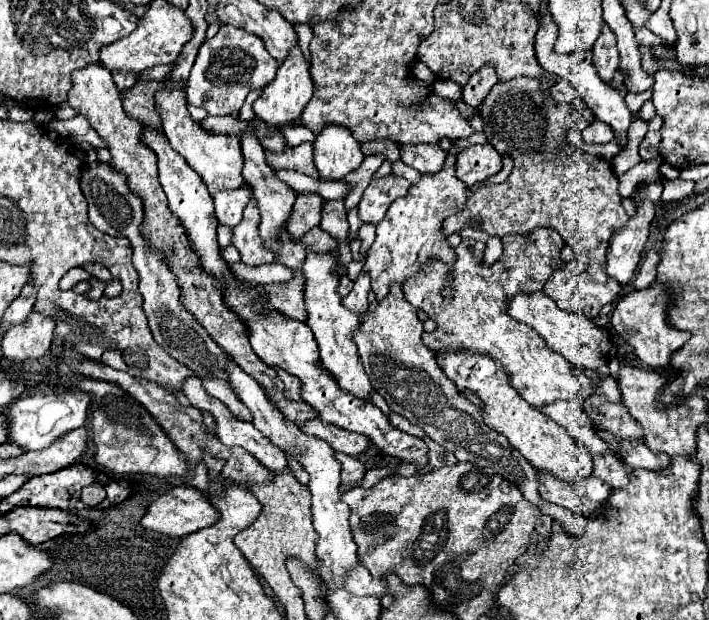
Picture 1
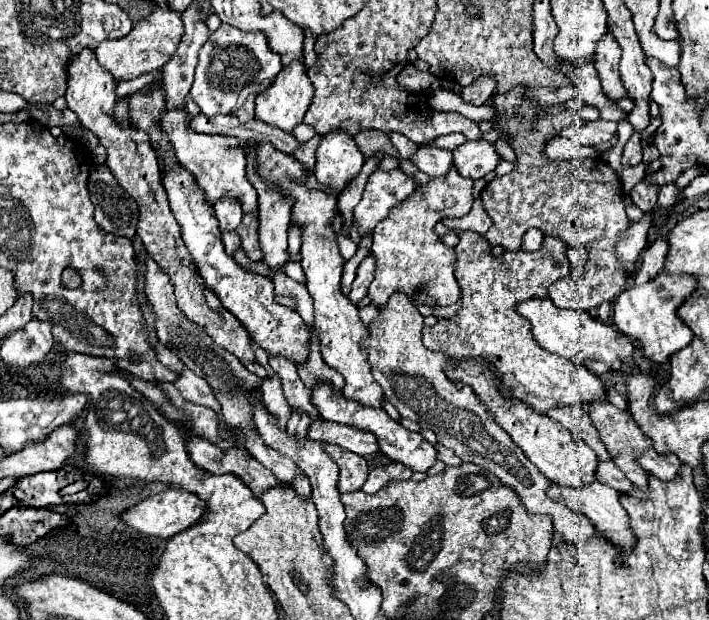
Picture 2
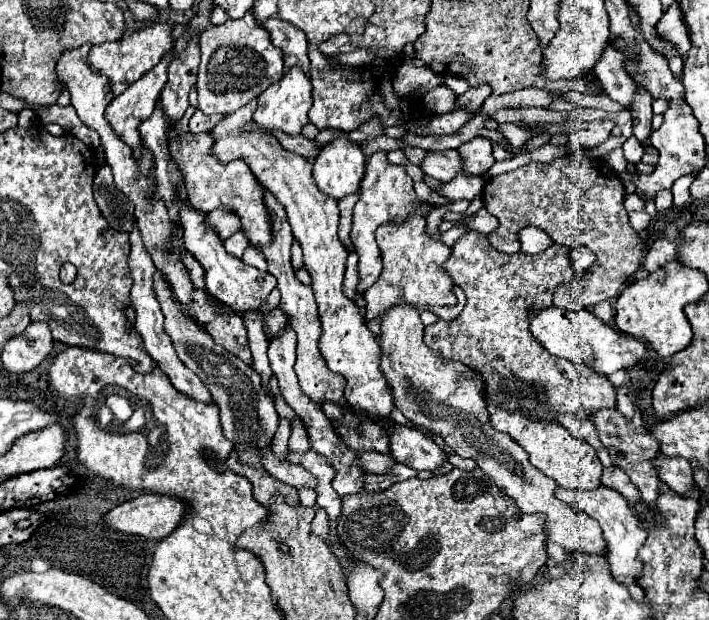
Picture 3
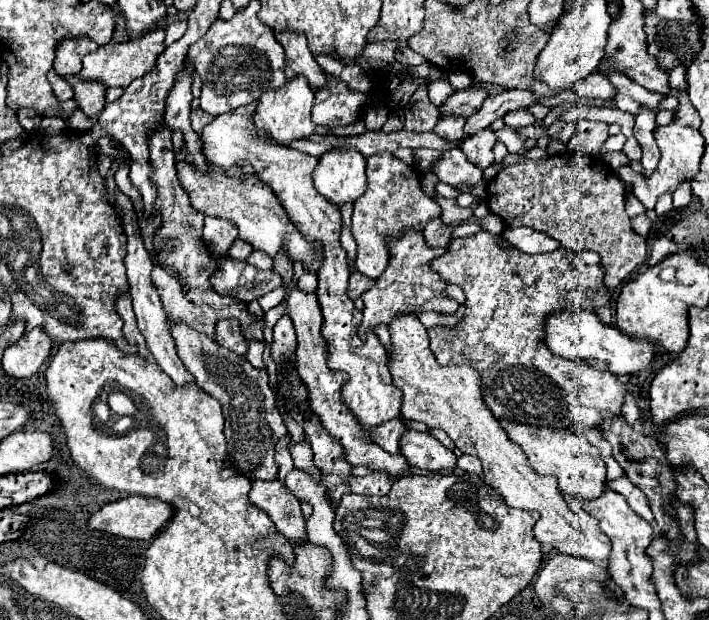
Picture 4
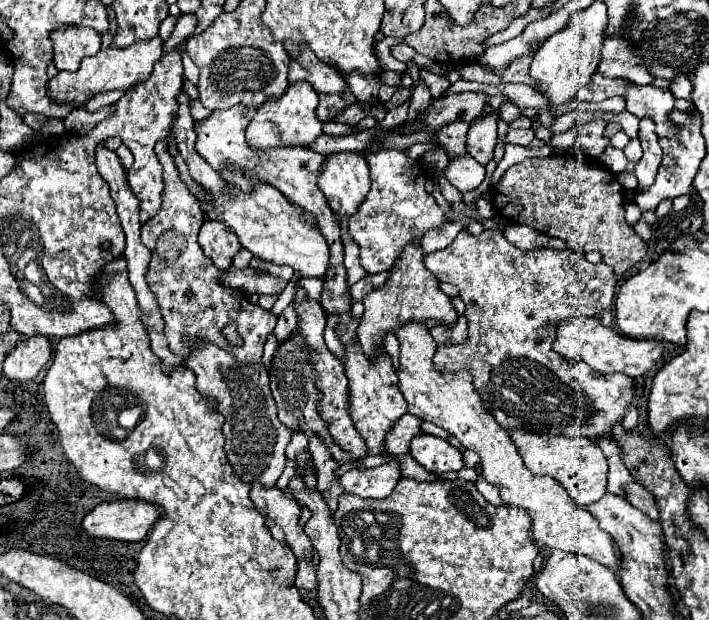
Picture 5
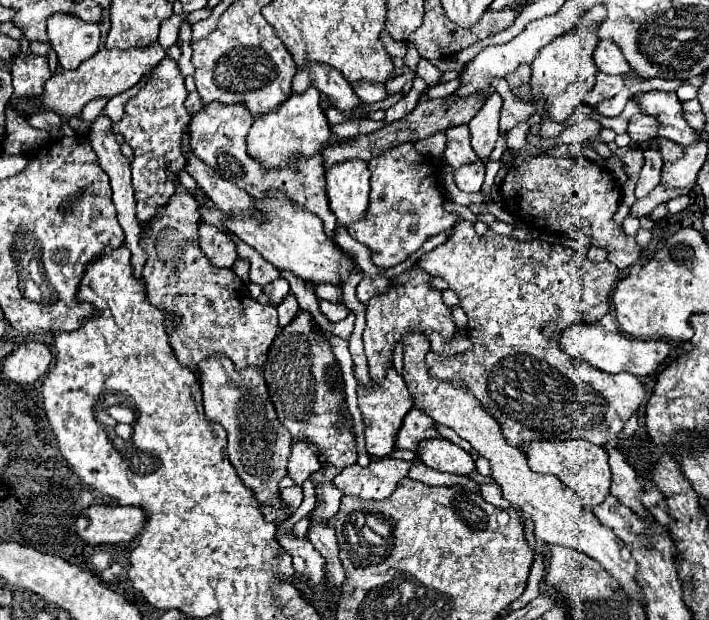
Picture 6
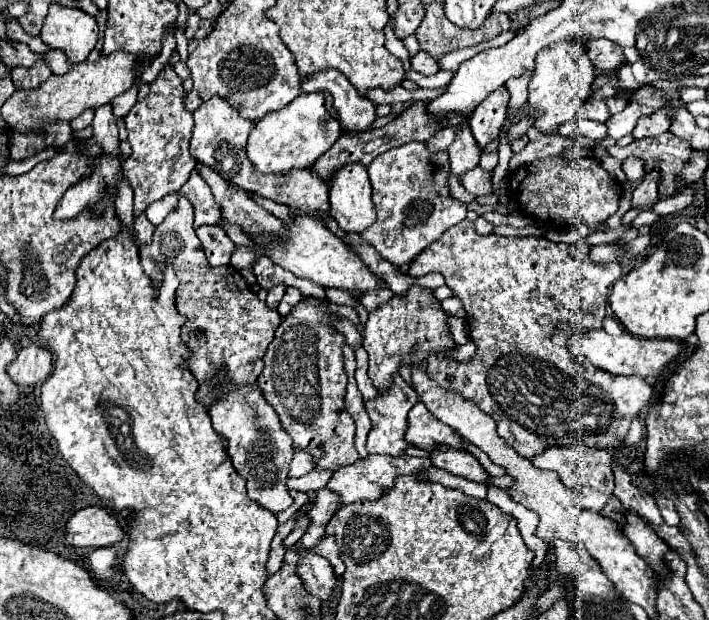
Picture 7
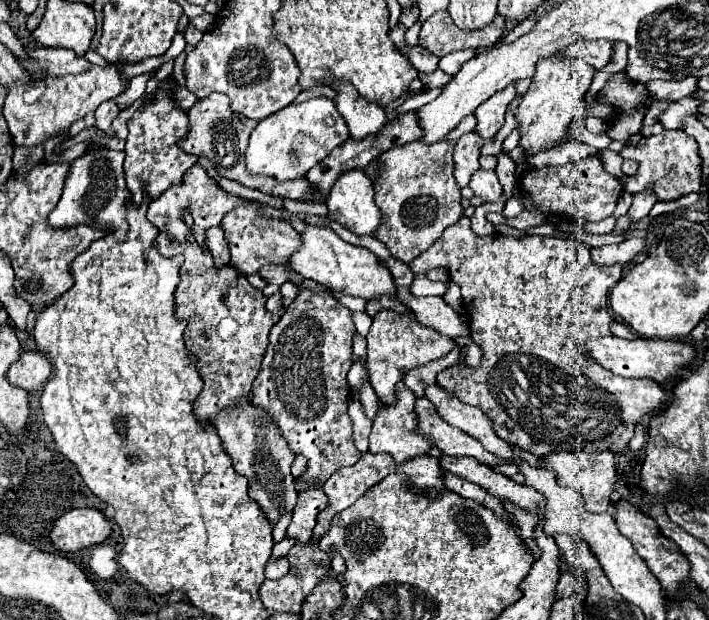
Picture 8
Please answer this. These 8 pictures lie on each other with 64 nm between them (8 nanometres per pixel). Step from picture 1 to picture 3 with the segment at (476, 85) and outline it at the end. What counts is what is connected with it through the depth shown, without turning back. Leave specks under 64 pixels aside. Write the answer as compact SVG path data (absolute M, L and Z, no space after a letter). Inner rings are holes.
M482 84L482 86L476 86L476 88L468 88L464 94L460 94L460 96L456 98L456 102L458 102L458 108L478 110L490 94L492 94L490 86Z

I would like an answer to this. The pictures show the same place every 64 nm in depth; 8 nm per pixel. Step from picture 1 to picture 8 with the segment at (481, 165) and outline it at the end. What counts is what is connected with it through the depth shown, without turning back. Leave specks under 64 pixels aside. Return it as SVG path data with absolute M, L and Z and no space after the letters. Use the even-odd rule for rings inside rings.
M510 84L498 96L490 98L490 102L484 102L482 106L478 106L478 110L476 110L478 126L476 126L476 130L482 138L492 138L502 128L504 112L514 98L516 98L516 86Z

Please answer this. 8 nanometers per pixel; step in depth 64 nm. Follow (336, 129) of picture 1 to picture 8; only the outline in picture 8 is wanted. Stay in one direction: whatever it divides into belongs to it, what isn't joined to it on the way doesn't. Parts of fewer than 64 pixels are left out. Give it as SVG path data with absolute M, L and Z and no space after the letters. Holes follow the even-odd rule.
M362 170L342 174L332 186L326 206L330 220L338 220L352 234L374 238L382 214L374 202L374 184Z

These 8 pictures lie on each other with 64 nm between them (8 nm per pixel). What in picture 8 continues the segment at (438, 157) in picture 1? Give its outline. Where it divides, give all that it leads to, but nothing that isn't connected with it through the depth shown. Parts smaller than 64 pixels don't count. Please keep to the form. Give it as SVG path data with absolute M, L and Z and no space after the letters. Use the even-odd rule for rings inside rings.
M478 170L478 172L474 172L468 186L484 202L498 202L498 200L502 200L502 186L500 186L498 176L496 176L494 170Z

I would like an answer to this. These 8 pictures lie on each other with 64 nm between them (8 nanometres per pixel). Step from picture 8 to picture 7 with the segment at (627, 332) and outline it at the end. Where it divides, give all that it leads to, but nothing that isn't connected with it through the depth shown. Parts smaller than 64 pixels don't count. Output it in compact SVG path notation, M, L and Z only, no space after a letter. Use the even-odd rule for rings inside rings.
M610 312L607 314L607 316L604 320L603 328L604 328L605 332L610 335L619 336L619 335L625 333L625 330L622 327L622 325L615 318L611 318Z

